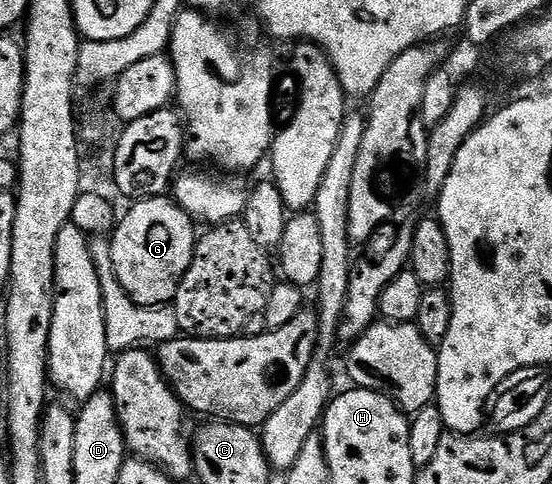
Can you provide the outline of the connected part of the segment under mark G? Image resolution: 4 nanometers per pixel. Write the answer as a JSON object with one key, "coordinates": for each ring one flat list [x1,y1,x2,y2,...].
{"coordinates":[[169,196,143,197,131,205,108,241,116,279,137,305,170,305,194,258,196,222]]}

